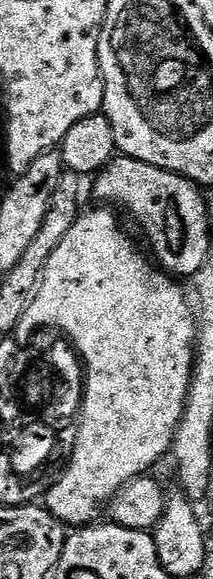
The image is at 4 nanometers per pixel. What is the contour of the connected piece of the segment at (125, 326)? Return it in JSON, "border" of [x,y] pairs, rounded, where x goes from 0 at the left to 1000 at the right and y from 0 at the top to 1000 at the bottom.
{"border":[[[441,358],[460,359],[432,361],[427,366],[390,364],[371,371],[362,383],[338,390],[338,397],[319,397],[319,404],[291,408],[263,432],[244,432],[244,439],[197,468],[197,482],[178,485],[178,496],[160,499],[160,508],[141,515],[141,527],[127,528],[103,554],[85,558],[75,568],[89,582],[122,584],[146,579],[136,573],[155,566],[277,566],[347,592],[352,604],[385,613],[385,622],[404,627],[404,679],[385,684],[385,720],[366,725],[366,748],[347,753],[347,775],[333,777],[329,788],[319,781],[319,800],[286,810],[286,813],[296,812],[291,824],[277,829],[268,824],[207,850],[216,883],[239,884],[268,898],[291,900],[296,907],[310,908],[399,908],[455,900],[465,896],[460,883],[474,877],[484,883],[502,865],[535,858],[606,829],[700,817],[704,807],[775,781],[784,786],[803,779],[817,765],[817,744],[836,739],[854,710],[869,705],[873,680],[892,670],[892,646],[911,641],[911,610],[920,606],[920,539],[883,511],[883,520],[873,520],[873,511],[854,506],[850,494],[836,492],[850,489],[709,454],[681,434],[671,434],[676,437],[648,435],[643,425],[592,409],[587,397],[554,389],[549,377],[531,373],[540,368],[512,358]]]}

